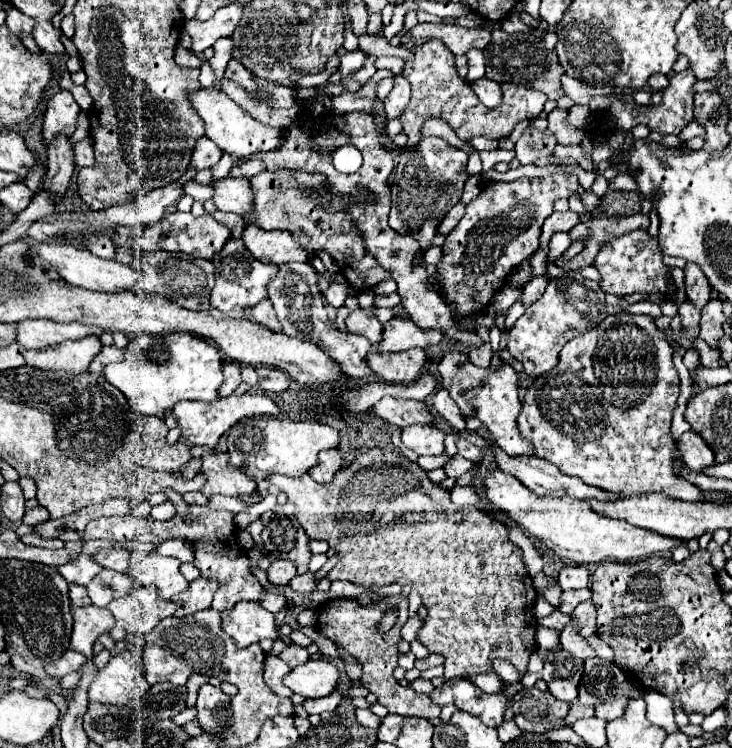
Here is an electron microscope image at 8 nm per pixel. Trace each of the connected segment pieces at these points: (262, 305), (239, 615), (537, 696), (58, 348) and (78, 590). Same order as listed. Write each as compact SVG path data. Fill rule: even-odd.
M262 300L256 306L252 306L252 318L270 330L276 330L276 332L280 330L280 322L278 322L278 318L272 310L272 304L268 300Z
M238 602L234 610L222 612L222 630L234 638L238 646L248 646L264 638L278 638L274 614L258 602Z
M524 688L510 700L514 722L520 730L544 732L556 726L564 726L562 718L568 714L568 704L556 702L552 694L536 688Z
M82 338L80 342L66 340L44 350L28 350L24 354L24 360L28 366L38 370L62 370L76 376L88 370L90 362L98 356L100 348L102 344L98 338Z
M70 586L70 600L72 600L72 606L88 606L90 598L88 598L86 586Z

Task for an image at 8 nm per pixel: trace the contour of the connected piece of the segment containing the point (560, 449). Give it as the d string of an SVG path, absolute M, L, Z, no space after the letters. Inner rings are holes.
M622 310L616 316L604 318L598 326L584 330L580 336L572 338L568 342L568 346L562 348L558 366L554 366L550 372L538 376L534 380L534 384L528 388L528 392L526 392L526 404L522 402L522 410L520 410L520 416L518 416L516 424L518 424L520 436L532 444L534 456L538 456L538 458L542 458L542 460L558 466L558 470L562 474L582 478L582 482L586 482L590 486L598 486L598 488L608 490L608 492L624 492L624 494L662 492L666 496L676 496L676 498L682 498L682 500L700 500L700 496L702 496L704 490L698 488L696 484L690 484L684 478L674 476L674 472L672 472L672 453L674 452L676 442L670 436L670 424L672 424L672 412L678 406L678 394L680 394L680 378L678 378L678 372L676 372L674 364L672 364L672 344L666 340L664 332L660 332L660 328L656 326L656 322L654 322L652 316L632 314L632 312Z

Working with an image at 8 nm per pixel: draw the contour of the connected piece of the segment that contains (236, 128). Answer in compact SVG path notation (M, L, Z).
M198 88L196 92L188 92L188 100L196 108L196 112L200 114L204 128L206 128L206 136L210 140L214 140L218 148L232 154L236 160L234 164L244 162L254 152L272 150L272 148L276 148L276 142L280 142L280 130L254 120L246 110L242 110L234 100L230 100L224 90Z

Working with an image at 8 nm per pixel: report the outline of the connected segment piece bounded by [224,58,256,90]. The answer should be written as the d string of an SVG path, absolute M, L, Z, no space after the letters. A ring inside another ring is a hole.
M232 58L228 62L228 68L226 68L224 77L234 78L236 84L240 84L246 90L256 90L256 82L252 80L252 72L248 72L236 58Z

